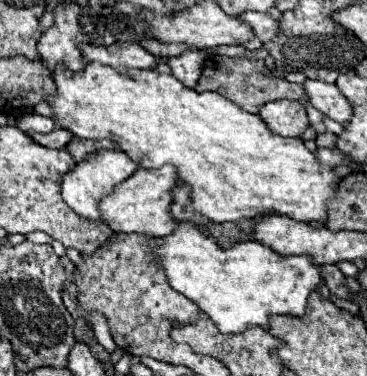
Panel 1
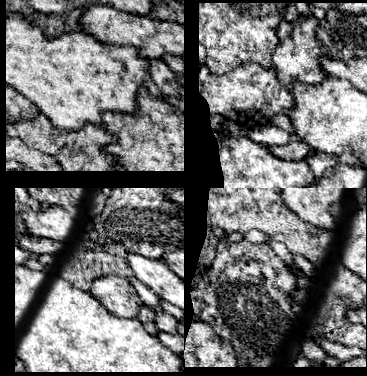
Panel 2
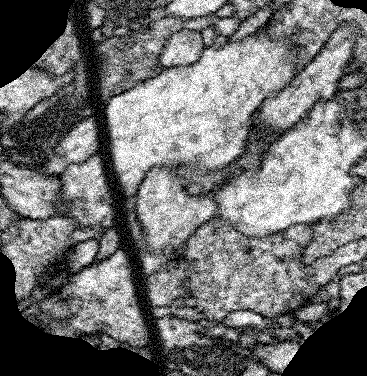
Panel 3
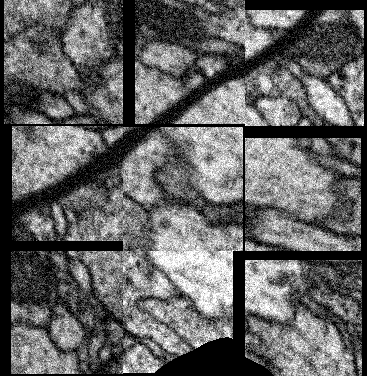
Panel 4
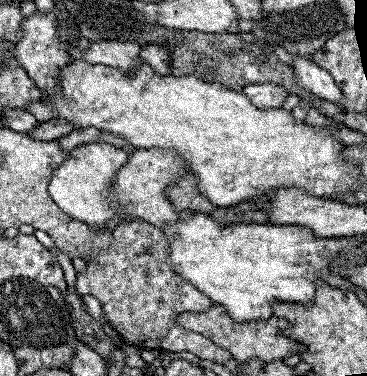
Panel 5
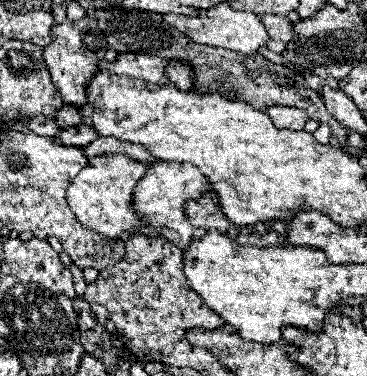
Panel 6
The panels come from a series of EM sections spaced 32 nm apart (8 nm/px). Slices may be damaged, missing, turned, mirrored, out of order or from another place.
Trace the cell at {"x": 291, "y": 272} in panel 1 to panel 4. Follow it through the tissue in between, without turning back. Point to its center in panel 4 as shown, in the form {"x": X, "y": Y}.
{"x": 214, "y": 264}

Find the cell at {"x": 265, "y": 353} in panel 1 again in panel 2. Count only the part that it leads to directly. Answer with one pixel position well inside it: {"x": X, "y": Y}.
{"x": 78, "y": 153}

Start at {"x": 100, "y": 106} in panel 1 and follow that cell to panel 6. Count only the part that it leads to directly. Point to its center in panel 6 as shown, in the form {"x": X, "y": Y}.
{"x": 260, "y": 174}

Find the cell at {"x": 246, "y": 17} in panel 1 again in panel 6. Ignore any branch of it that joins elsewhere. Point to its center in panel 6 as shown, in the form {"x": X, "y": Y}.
{"x": 278, "y": 27}

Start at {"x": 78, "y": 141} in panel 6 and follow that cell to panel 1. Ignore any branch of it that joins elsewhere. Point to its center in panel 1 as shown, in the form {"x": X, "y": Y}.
{"x": 58, "y": 138}

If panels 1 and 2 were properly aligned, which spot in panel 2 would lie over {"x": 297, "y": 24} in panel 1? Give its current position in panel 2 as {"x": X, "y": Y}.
{"x": 122, "y": 199}

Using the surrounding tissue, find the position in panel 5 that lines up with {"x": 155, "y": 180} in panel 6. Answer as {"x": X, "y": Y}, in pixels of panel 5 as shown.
{"x": 138, "y": 167}

